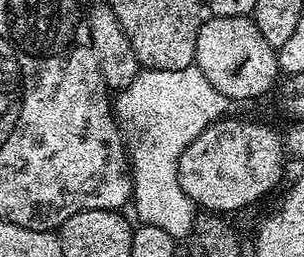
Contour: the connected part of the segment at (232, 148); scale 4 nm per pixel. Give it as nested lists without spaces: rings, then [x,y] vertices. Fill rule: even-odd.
[[[218,120],[199,131],[192,145],[194,188],[192,199],[199,209],[231,214],[262,199],[282,180],[284,140],[270,124],[258,120]]]

